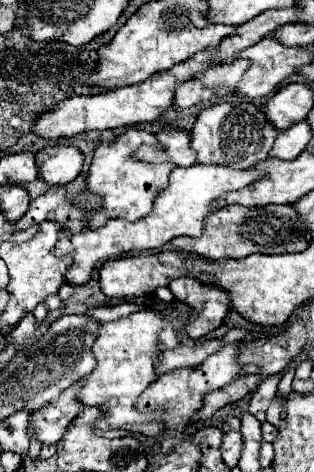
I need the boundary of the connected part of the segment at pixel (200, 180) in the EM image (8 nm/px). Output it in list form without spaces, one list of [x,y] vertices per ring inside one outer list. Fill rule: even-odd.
[[[191,165],[191,167],[175,167],[169,175],[169,183],[159,191],[155,197],[151,215],[145,215],[139,221],[129,223],[127,219],[109,219],[103,227],[99,229],[87,229],[77,235],[69,237],[71,251],[73,251],[73,263],[67,267],[65,283],[69,285],[83,285],[89,281],[93,269],[101,265],[107,259],[115,259],[123,253],[129,251],[149,251],[149,249],[159,249],[161,245],[169,243],[171,239],[179,235],[189,235],[189,237],[199,237],[203,233],[203,223],[205,217],[213,213],[211,201],[229,193],[237,191],[255,179],[259,179],[261,173],[257,169],[243,169],[235,171],[229,167],[219,167],[219,165]]]

